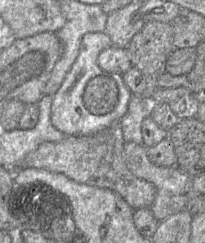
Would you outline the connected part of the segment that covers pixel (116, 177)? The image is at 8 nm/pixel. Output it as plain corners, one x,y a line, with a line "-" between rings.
121,122
89,135
71,135
59,142
43,142
29,153
21,168
45,169
94,187
110,189
121,196
131,208
150,207
156,197
155,186
136,177
127,167
124,156

